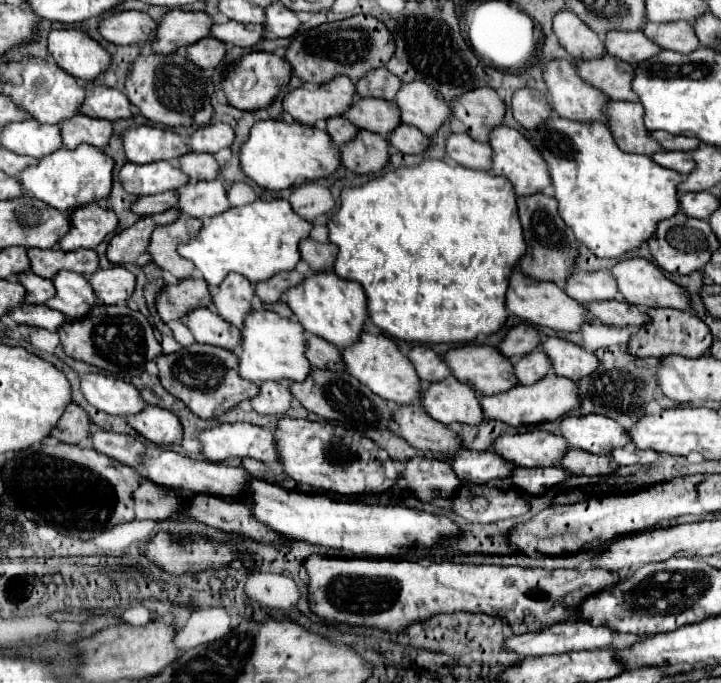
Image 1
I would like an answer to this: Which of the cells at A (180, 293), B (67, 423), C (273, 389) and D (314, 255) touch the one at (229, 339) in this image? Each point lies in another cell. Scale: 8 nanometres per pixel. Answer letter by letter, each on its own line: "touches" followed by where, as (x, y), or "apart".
A: touches (195, 309)
B: apart
C: apart
D: apart

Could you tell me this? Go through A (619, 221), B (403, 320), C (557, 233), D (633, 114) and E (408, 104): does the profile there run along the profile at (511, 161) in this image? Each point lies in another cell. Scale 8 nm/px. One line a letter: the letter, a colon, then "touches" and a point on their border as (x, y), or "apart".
A: touches (542, 157)
B: touches (506, 178)
C: touches (530, 195)
D: apart
E: apart

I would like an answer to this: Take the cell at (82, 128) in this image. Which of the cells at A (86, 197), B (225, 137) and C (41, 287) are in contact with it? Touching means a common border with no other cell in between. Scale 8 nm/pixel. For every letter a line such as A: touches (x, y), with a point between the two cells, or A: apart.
A: touches (83, 143)
B: apart
C: apart

